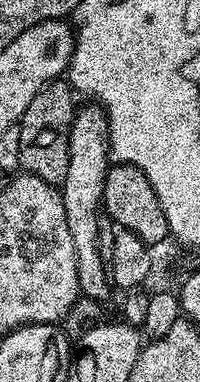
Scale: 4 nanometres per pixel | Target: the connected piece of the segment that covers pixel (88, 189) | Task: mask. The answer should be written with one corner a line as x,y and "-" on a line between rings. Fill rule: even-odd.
94,102
78,109
69,130
69,170
61,185
65,202
65,219
69,222
69,235
73,238
73,254
77,254
77,282
80,293
91,300
103,300
113,292
108,261
103,260
98,250
98,218
103,207
103,191
109,167
111,143
107,116

